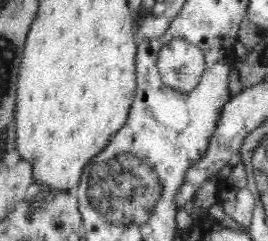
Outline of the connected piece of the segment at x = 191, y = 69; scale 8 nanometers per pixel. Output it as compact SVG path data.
M176 38L159 50L157 67L164 85L185 94L202 82L205 59L198 47Z

